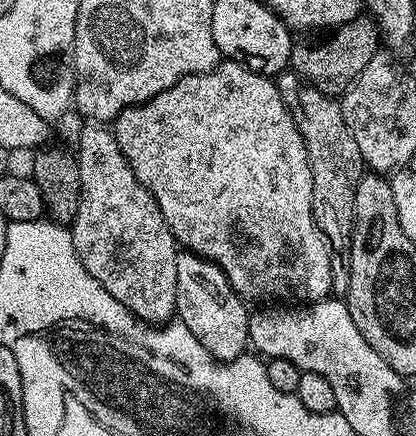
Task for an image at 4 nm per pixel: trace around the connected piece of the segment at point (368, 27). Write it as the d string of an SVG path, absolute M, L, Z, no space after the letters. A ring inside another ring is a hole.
M361 17L343 23L342 26L329 30L325 39L317 43L311 43L311 38L300 37L293 42L291 70L295 71L301 79L305 79L312 87L318 88L322 93L333 97L343 96L351 87L352 82L370 65L370 61L382 47L380 28L376 26L376 20L371 17Z

